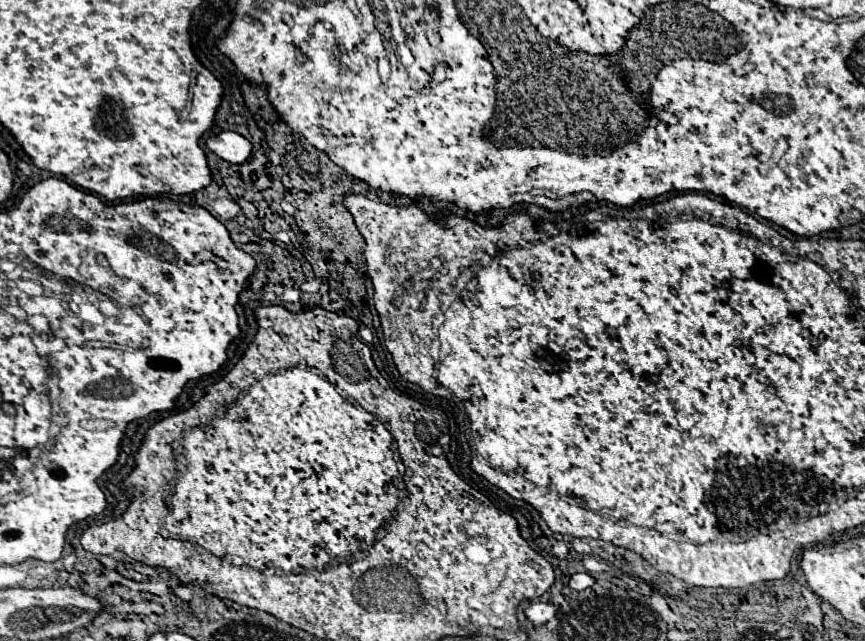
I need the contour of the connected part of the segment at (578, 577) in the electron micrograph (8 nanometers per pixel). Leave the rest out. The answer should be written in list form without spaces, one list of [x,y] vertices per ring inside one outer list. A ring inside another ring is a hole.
[[[574,573],[568,581],[568,587],[574,589],[574,591],[584,591],[588,587],[594,585],[594,579],[588,575],[588,573]]]

